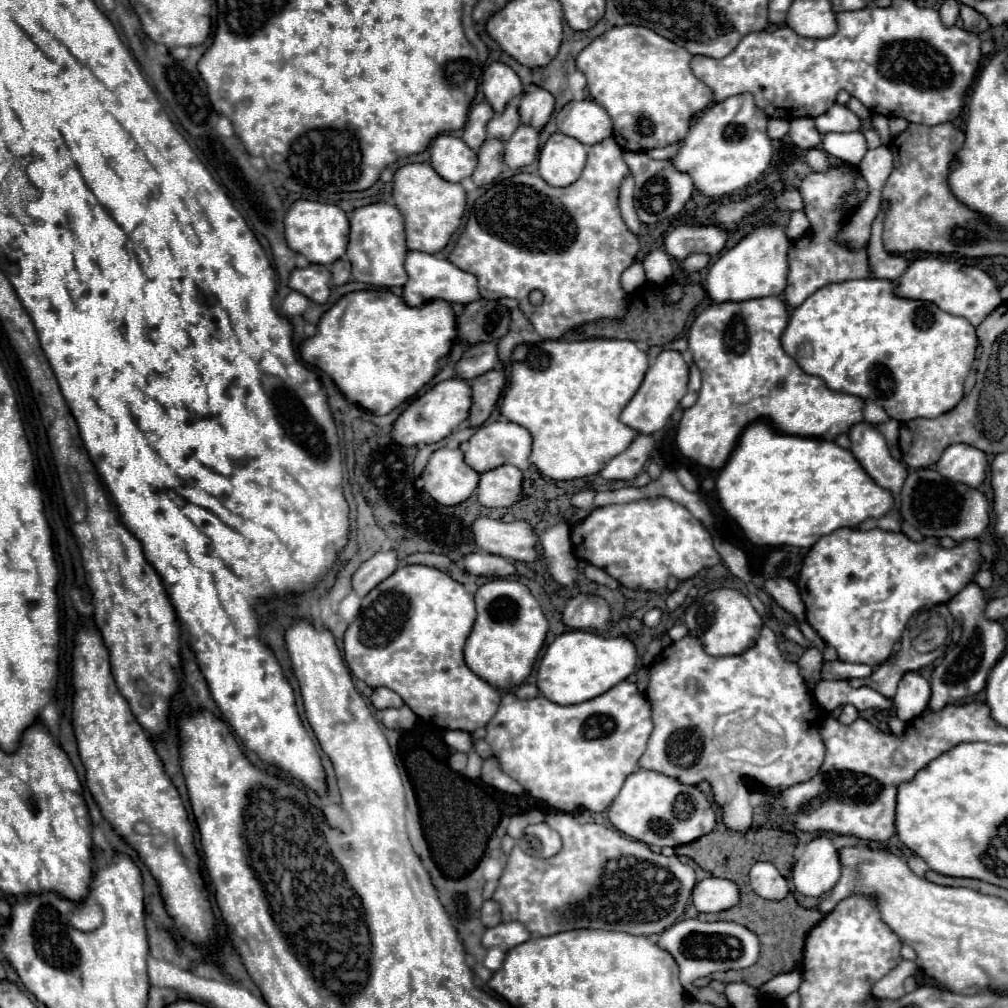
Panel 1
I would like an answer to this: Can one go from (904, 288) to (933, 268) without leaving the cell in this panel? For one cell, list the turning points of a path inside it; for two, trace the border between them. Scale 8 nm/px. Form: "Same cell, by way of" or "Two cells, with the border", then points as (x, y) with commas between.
Same cell, by way of (911, 271)

